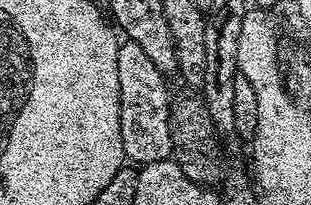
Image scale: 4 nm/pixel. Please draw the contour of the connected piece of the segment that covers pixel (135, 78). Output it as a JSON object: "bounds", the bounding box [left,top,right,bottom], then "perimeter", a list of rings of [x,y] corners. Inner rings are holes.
{"bounds":[117,41,173,165],"perimeter":[[[128,41],[117,48],[119,61],[119,105],[121,106],[121,136],[125,158],[130,164],[144,165],[163,161],[173,154],[169,109],[171,94],[165,84],[166,72],[155,67],[155,61],[143,53],[139,45]]]}

